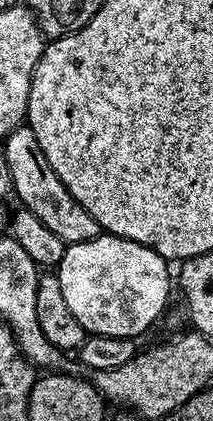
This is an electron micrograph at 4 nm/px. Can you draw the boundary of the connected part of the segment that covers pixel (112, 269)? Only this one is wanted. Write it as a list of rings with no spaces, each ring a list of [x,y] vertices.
[[[102,232],[86,242],[68,243],[55,273],[59,288],[63,288],[63,296],[67,299],[67,308],[71,308],[75,320],[83,324],[86,332],[90,335],[137,338],[164,312],[169,302],[169,266],[167,259],[151,248]]]

